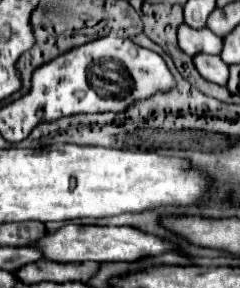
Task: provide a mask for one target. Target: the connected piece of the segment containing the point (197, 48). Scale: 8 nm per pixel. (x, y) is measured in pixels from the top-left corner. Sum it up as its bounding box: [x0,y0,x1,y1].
[179,24,223,56]

